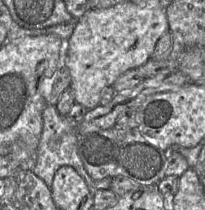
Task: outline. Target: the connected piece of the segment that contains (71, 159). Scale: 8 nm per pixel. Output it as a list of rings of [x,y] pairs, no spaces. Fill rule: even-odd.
[[[47,105],[42,113],[43,130],[41,139],[37,148],[32,172],[41,178],[48,187],[52,186],[56,171],[61,166],[73,167],[86,181],[91,190],[109,189],[112,178],[104,178],[95,181],[87,173],[83,162],[78,154],[78,134],[76,132],[76,122],[70,120],[67,116],[62,116],[56,106]]]

